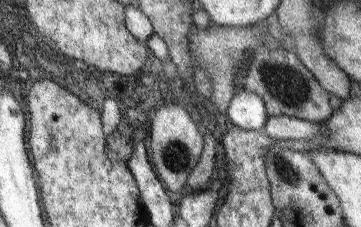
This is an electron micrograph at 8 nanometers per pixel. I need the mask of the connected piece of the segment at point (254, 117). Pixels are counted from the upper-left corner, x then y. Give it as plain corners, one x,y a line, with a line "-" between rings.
242,88
230,101
228,117
232,126
245,131
263,131
268,115
263,98

